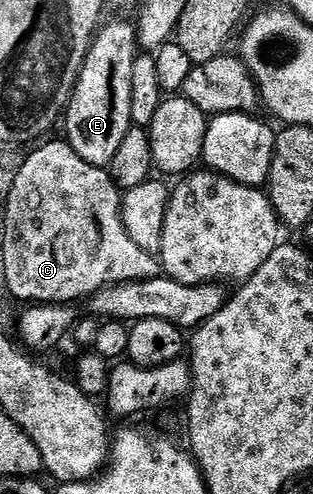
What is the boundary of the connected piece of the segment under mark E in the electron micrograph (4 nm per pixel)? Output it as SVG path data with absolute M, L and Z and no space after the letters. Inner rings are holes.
M111 20L97 32L92 46L84 60L84 66L76 80L76 86L72 89L72 98L68 100L66 121L68 117L68 134L66 140L69 145L86 159L86 163L101 167L111 166L114 154L118 152L118 146L122 139L126 139L126 131L133 128L130 115L130 79L134 75L134 59L138 56L138 38L136 27L131 20Z

